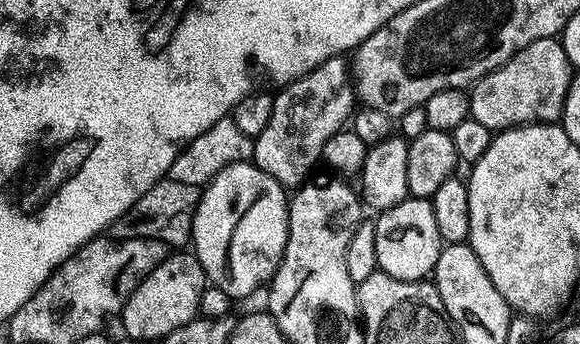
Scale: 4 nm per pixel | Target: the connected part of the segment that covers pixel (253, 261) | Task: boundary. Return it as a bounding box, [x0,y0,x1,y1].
[190,162,288,299]

